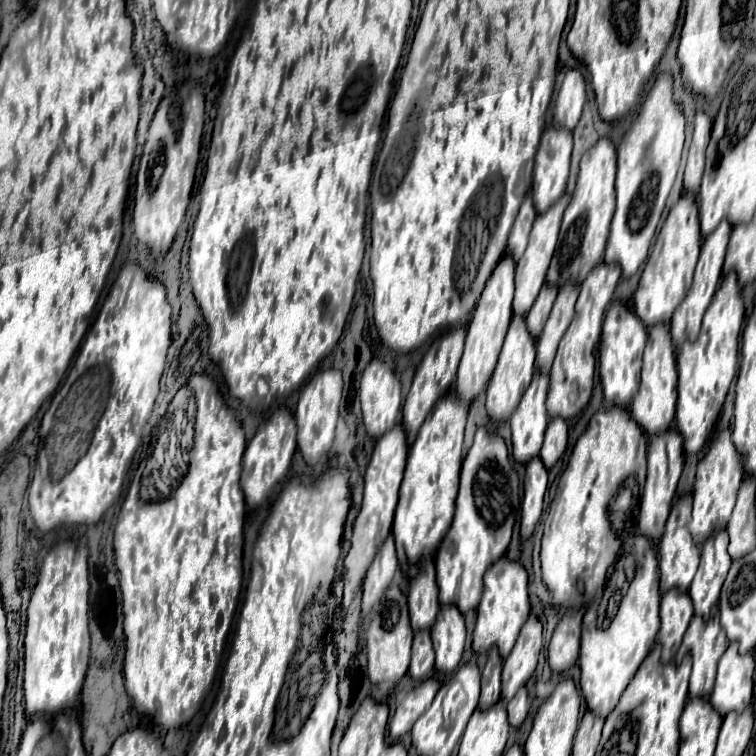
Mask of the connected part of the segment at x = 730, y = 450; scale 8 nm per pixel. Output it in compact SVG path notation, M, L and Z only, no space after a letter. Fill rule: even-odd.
M726 429L712 441L708 453L698 463L698 473L692 493L694 507L692 507L692 523L690 523L690 531L696 537L696 545L702 545L708 537L712 537L712 533L718 533L728 525L742 479L744 479L742 459L736 453L736 447L732 445L730 429Z

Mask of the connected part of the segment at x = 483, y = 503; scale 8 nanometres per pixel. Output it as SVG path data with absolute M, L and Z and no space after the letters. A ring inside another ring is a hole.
M480 427L476 431L472 449L462 463L460 493L456 499L452 527L434 559L442 605L456 605L462 613L476 609L482 599L484 571L508 549L518 505L518 475L510 467L508 447L502 437L490 435L484 427Z

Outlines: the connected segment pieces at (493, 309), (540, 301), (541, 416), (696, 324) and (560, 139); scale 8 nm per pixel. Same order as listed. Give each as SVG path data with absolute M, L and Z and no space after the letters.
M506 255L490 275L484 293L472 313L472 321L468 325L466 335L466 349L458 367L458 379L456 379L456 391L462 401L468 405L488 387L488 381L492 379L492 369L496 369L496 361L512 319L512 297L514 297L514 259Z
M544 285L534 307L530 309L530 313L526 315L526 325L528 325L528 331L532 333L534 339L538 339L538 335L542 333L544 329L544 323L552 311L552 305L556 301L556 293L558 289L556 287L550 287L550 285Z
M536 371L518 409L510 417L512 455L522 465L538 457L544 443L544 431L548 425L546 393L548 393L548 375Z
M720 221L720 225L716 227L716 231L712 235L708 235L702 243L702 251L700 251L700 259L696 265L696 273L694 273L694 283L690 287L690 291L686 293L684 301L678 305L674 317L672 317L672 341L676 345L676 349L680 349L680 345L684 341L694 341L700 333L700 323L702 317L718 289L720 283L720 275L722 275L722 263L724 263L724 255L726 255L726 247L728 247L728 237L730 237L732 225L728 221Z
M550 127L542 135L534 165L532 197L538 213L550 209L564 193L570 175L572 133L566 129Z

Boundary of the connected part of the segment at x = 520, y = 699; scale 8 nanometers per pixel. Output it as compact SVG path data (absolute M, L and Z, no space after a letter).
M522 687L512 701L508 701L508 721L512 727L520 727L528 715L528 701L526 701L526 687Z

